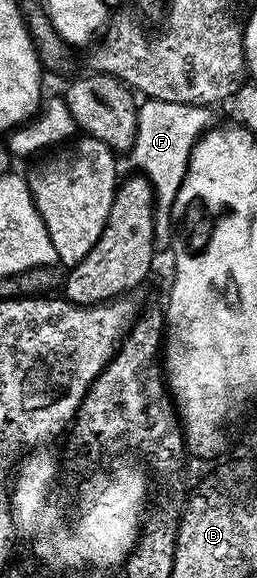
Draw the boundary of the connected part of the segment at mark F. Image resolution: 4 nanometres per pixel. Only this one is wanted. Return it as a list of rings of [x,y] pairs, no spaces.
[[[144,99],[137,110],[136,140],[127,158],[153,183],[153,245],[156,251],[168,249],[173,239],[172,209],[189,166],[194,144],[212,125],[210,107],[183,105],[178,102]]]

